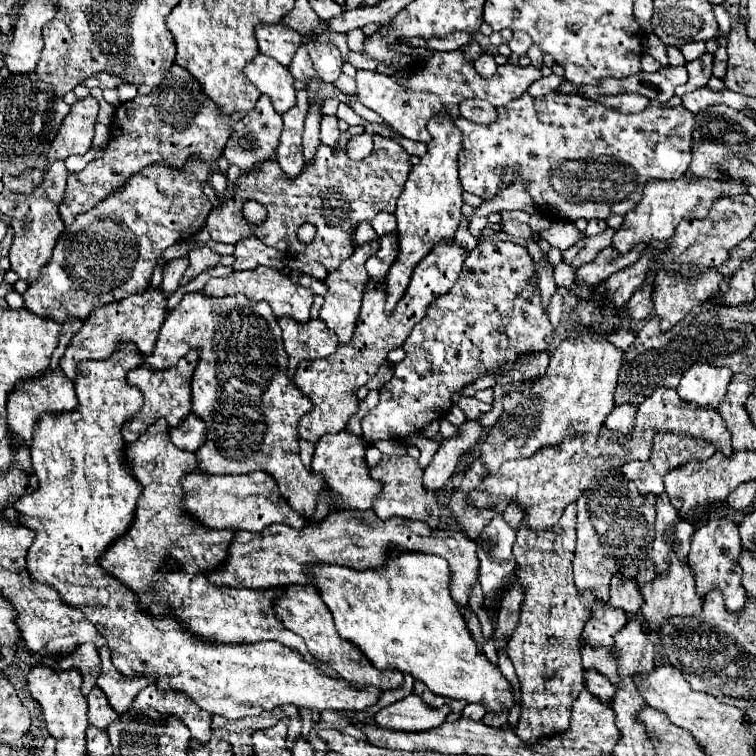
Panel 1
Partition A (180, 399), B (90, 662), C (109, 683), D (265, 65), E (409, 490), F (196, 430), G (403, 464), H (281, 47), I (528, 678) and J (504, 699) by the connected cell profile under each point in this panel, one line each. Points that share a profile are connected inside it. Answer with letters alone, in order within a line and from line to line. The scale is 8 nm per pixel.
A
B
C
D
E G
F
H
I
J

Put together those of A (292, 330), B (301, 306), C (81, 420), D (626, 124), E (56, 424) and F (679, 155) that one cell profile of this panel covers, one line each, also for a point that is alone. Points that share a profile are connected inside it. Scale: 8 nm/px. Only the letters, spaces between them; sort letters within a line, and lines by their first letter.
A
B
C E
D F

